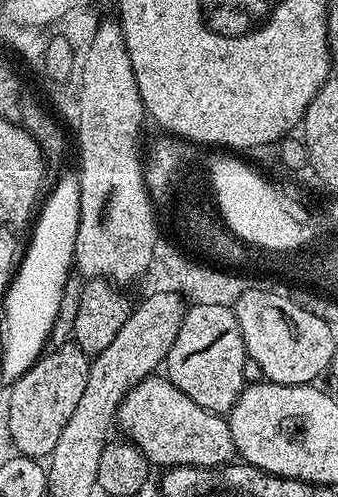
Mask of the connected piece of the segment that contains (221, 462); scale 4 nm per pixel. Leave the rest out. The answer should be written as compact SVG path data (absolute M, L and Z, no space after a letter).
M152 376L138 382L124 395L115 411L114 421L117 430L123 433L120 435L133 443L152 467L223 468L237 458L227 418L201 408L201 404L193 404L193 400L165 376Z

